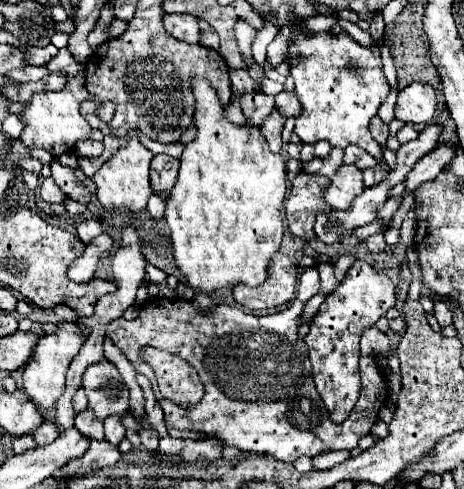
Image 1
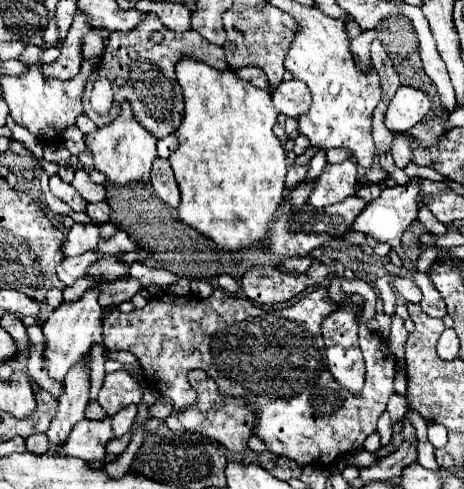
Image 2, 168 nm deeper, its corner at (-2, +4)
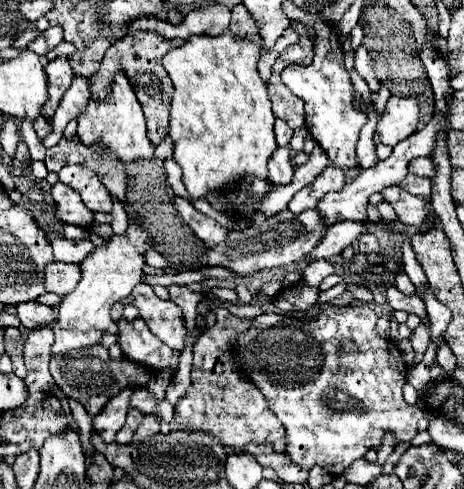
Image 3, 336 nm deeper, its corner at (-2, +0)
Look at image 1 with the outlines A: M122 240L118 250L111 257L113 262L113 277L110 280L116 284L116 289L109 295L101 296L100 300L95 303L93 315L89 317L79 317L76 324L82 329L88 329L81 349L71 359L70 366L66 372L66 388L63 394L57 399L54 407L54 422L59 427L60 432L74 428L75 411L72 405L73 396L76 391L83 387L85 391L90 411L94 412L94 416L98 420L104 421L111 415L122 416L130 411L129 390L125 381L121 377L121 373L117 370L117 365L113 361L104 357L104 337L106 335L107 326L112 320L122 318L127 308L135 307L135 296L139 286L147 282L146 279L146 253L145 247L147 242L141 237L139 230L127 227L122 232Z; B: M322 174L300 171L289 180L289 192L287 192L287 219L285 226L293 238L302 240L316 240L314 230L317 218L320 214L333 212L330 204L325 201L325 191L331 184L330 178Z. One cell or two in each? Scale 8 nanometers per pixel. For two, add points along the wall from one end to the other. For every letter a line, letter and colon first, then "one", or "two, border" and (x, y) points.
A: two, border (103, 357), (91, 363), (84, 370), (81, 377), (82, 386)
B: one

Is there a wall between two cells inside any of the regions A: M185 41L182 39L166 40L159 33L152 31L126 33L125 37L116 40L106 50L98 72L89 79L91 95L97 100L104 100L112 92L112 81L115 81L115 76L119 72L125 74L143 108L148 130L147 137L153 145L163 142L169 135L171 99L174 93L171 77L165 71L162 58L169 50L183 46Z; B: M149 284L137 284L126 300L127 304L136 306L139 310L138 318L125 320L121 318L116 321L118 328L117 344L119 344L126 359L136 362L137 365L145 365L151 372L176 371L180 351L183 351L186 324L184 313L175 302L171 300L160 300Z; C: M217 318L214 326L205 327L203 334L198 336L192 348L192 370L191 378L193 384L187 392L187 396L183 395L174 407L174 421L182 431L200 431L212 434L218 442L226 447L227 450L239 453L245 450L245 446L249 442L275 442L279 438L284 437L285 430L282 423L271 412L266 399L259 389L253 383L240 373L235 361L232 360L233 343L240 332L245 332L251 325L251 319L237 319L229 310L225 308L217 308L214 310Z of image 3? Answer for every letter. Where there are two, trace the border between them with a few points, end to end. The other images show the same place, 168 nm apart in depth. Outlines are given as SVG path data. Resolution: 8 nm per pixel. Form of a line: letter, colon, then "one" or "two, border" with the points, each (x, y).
A: one
B: two, border (139, 316), (168, 346), (179, 351)
C: one

